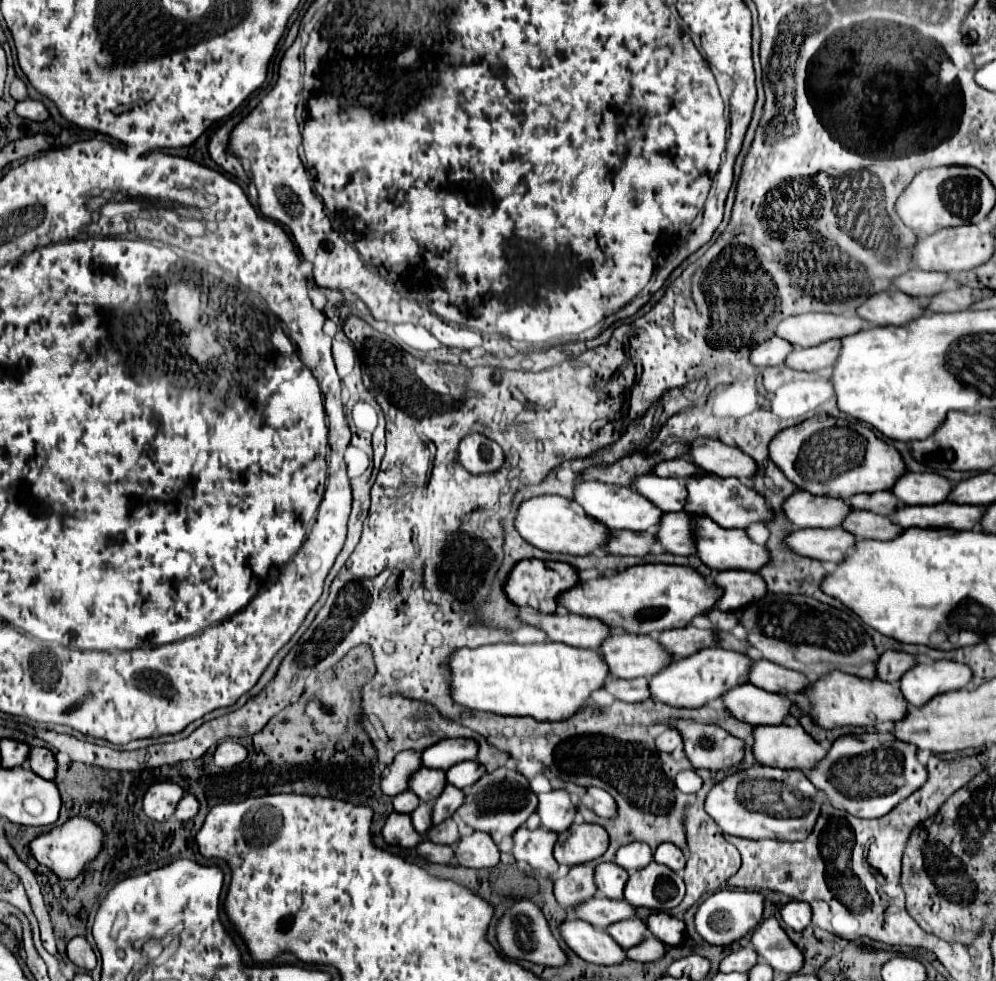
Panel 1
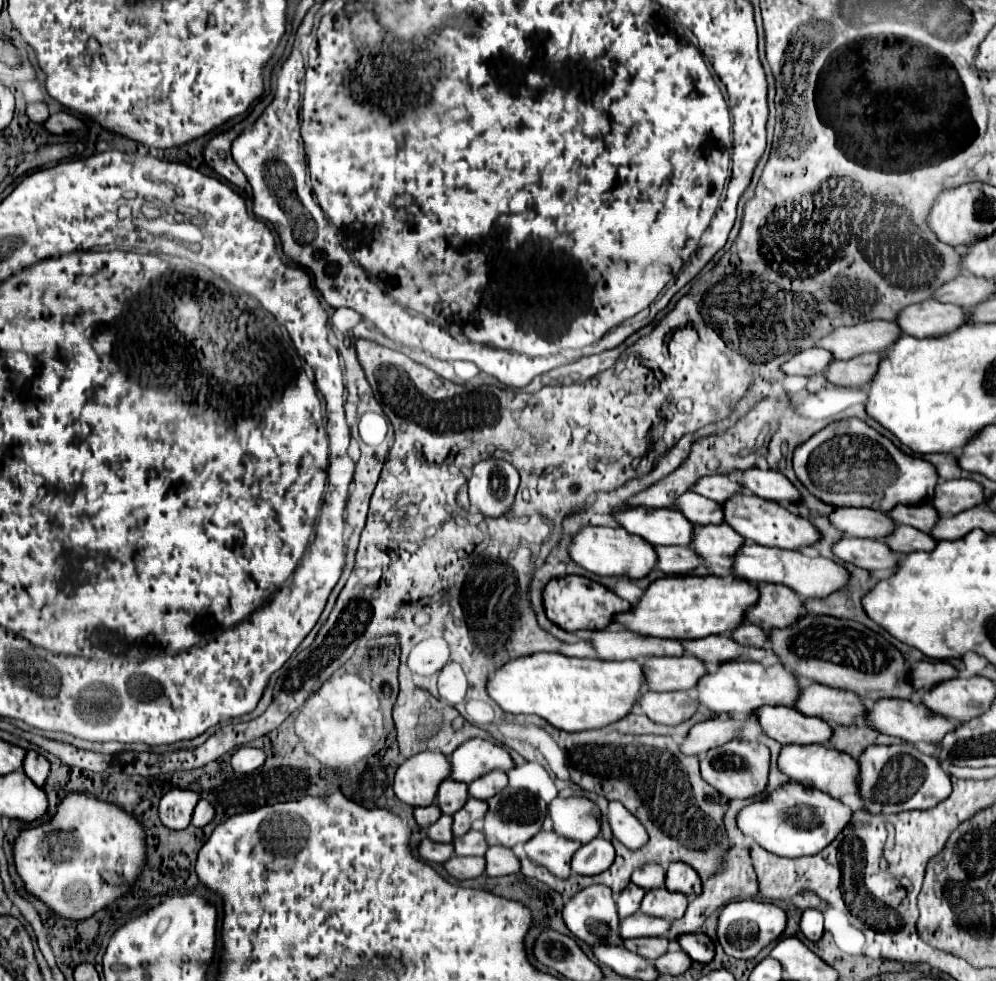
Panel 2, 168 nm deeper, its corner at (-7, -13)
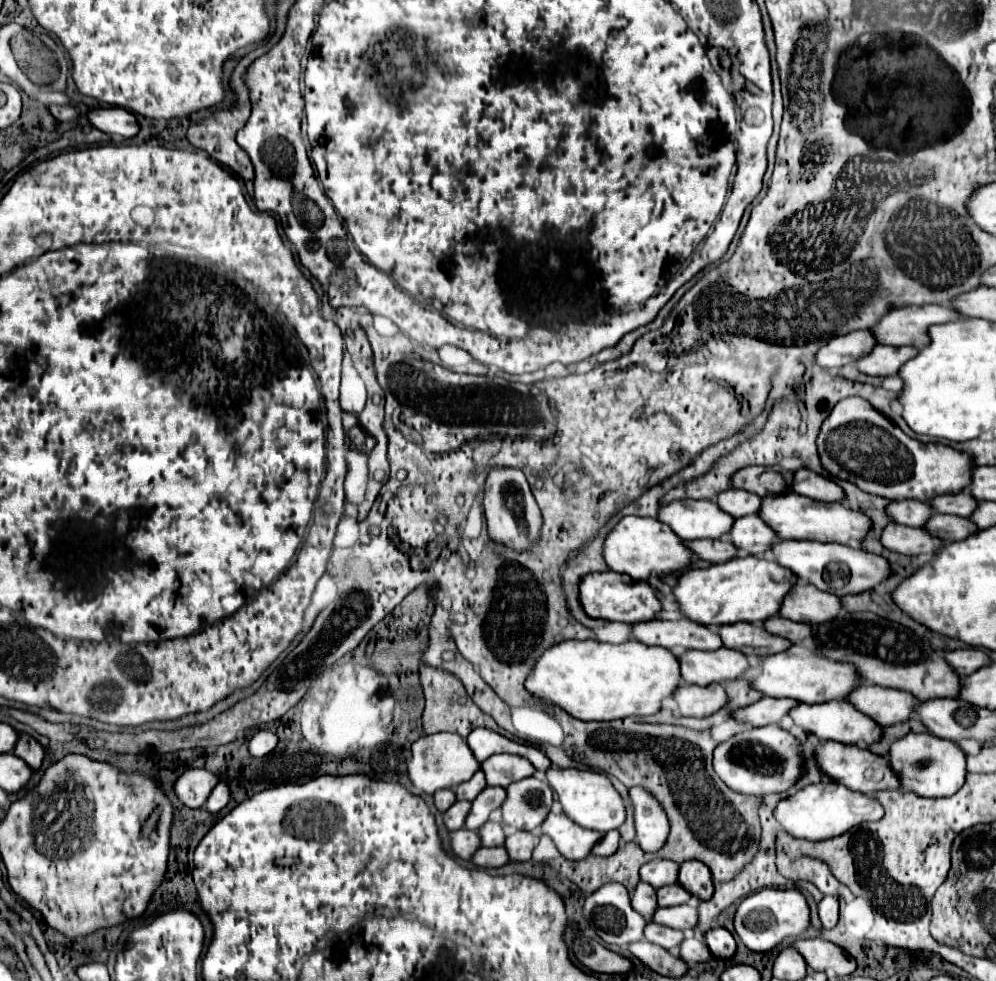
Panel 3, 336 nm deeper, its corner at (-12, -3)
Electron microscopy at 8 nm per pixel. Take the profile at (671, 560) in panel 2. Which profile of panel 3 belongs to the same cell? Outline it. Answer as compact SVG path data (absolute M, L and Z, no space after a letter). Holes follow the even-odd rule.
M692 540L684 542L684 546L698 558L710 564L720 564L734 558L736 548L726 540Z

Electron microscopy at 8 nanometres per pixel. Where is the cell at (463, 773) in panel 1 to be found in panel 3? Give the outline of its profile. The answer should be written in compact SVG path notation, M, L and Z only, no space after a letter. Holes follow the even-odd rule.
M494 754L492 758L480 764L480 770L484 772L488 786L502 788L508 788L512 782L518 782L534 774L534 766L526 758L512 754Z

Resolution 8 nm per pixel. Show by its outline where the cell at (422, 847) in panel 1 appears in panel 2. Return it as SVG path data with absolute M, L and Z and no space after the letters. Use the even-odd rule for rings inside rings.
M453 856L451 860L445 862L445 870L457 880L477 878L477 876L483 874L483 868L485 868L483 858L459 858L459 856Z

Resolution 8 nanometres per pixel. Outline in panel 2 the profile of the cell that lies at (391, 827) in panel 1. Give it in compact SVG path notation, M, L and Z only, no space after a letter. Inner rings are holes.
M425 838L419 846L419 854L429 860L429 862L447 862L449 858L453 858L453 844L439 844L439 842L433 842L429 838Z

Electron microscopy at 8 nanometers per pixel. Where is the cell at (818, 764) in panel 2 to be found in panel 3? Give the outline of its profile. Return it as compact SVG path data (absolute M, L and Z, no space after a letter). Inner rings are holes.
M828 740L828 742L818 744L814 748L814 758L816 758L816 766L822 774L826 774L828 778L848 786L850 790L870 794L870 792L876 792L876 790L882 790L882 788L898 788L896 786L896 774L892 774L892 770L888 770L888 760L872 754L866 748Z

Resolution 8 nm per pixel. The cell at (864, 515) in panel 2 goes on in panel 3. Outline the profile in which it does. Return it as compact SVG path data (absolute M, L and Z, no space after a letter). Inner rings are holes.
M890 502L886 514L894 524L922 528L924 518L932 516L932 510L928 510L928 502Z

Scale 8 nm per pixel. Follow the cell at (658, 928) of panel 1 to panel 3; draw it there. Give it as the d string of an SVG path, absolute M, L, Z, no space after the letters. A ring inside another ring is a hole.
M712 928L704 934L704 940L706 940L706 946L708 950L712 952L712 956L716 958L730 958L734 952L736 952L736 942L732 938L732 934L726 930L726 928Z

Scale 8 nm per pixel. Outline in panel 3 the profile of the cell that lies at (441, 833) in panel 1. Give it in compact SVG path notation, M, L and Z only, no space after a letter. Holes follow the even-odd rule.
M488 820L480 830L478 830L482 846L502 846L504 844L504 832L498 822Z

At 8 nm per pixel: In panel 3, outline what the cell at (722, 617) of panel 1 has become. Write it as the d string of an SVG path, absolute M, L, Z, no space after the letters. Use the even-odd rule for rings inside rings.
M778 616L764 620L762 626L768 634L778 634L778 636L790 640L792 644L802 642L804 638L812 636L812 626L802 624L802 622L794 622L794 620L786 620L786 618L778 618Z

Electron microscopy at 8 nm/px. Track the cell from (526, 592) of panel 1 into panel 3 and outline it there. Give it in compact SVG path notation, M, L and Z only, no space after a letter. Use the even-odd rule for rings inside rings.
M592 572L580 580L578 588L580 588L580 604L590 618L634 624L640 620L654 618L654 614L660 610L660 602L656 600L656 590L648 582L630 580L626 574Z

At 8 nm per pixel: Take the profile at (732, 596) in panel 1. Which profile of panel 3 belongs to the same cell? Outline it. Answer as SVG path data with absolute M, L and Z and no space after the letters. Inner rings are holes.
M796 582L790 592L784 596L778 616L804 622L804 624L820 624L828 618L834 618L840 612L840 600L834 594L816 590L804 582Z

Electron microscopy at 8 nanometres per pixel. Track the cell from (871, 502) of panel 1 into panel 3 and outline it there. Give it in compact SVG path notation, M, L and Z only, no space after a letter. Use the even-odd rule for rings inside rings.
M964 492L942 494L942 496L932 498L930 506L940 514L954 514L954 516L968 518L968 514L972 514L972 510L976 508L976 500L968 498L968 494L964 494Z

